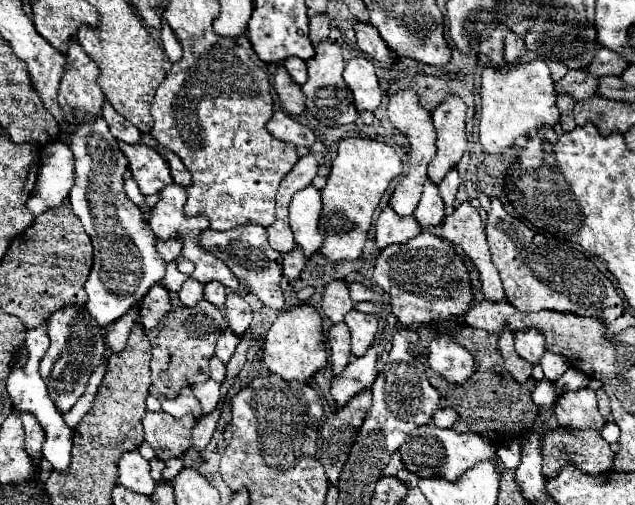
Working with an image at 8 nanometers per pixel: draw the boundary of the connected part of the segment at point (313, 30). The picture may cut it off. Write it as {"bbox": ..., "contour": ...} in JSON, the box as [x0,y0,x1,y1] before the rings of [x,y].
{"bbox":[309,16,329,46],"contour":[[[311,16],[309,18],[309,38],[313,46],[323,40],[329,40],[329,16]]]}

